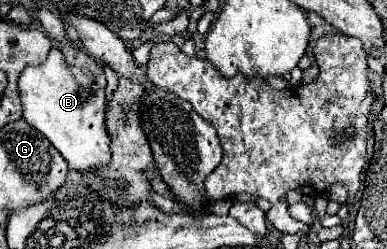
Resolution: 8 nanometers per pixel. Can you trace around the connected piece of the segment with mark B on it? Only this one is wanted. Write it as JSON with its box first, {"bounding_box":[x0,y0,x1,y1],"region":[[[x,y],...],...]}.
{"bounding_box":[19,49,111,173],"region":[[[51,49],[45,63],[23,69],[19,93],[23,119],[53,143],[69,169],[83,173],[111,163],[111,137],[105,127],[105,91],[83,75],[81,69],[69,67],[61,51]]]}

